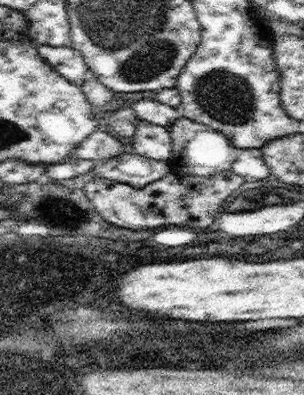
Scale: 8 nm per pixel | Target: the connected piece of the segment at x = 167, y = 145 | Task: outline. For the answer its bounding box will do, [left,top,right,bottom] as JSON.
[133,118,173,160]

